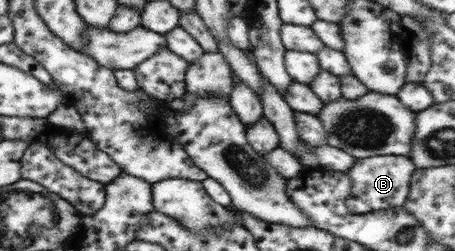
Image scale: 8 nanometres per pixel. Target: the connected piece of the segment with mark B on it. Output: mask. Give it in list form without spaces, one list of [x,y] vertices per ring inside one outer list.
[[[388,155],[356,159],[345,172],[352,182],[351,194],[346,197],[347,210],[352,214],[366,214],[403,205],[410,192],[410,181],[415,170],[412,159],[407,156]]]

